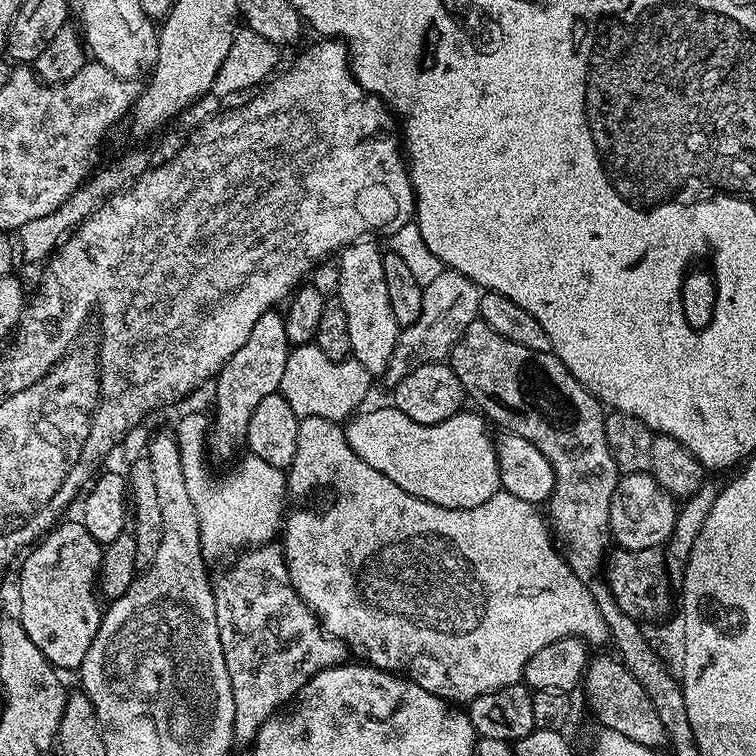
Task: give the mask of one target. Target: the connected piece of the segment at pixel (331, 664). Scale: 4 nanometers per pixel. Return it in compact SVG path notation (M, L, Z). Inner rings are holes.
M269 542L259 546L253 546L247 550L241 551L235 557L236 560L220 577L213 579L212 594L214 596L214 610L216 611L216 621L218 622L218 638L222 638L222 654L226 658L226 670L230 670L230 682L234 690L234 736L237 741L248 740L248 742L255 741L258 730L268 719L277 715L281 711L280 707L284 703L295 701L299 696L300 691L306 686L306 682L310 682L310 678L314 678L314 674L318 674L327 668L334 668L338 664L345 663L346 645L344 641L339 640L336 636L331 636L328 631L324 629L323 623L319 616L312 611L311 608L305 604L304 600L296 592L292 585L292 579L288 573L288 567L284 561L284 553L275 543Z

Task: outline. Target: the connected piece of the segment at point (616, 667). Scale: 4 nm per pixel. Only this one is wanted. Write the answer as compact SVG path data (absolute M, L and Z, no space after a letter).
M593 655L584 669L582 692L588 695L588 708L596 715L601 729L626 734L626 738L647 748L663 749L667 745L668 735L662 722L658 722L658 710L654 710L650 694L642 690L642 682L619 659Z

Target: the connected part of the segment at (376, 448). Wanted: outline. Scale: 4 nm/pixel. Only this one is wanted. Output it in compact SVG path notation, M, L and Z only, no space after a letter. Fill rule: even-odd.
M395 406L387 407L361 411L344 428L350 450L366 466L374 466L378 474L386 474L406 494L443 508L482 506L501 491L496 445L493 437L488 437L489 425L483 415L461 410L446 418L446 422L423 424L406 418Z

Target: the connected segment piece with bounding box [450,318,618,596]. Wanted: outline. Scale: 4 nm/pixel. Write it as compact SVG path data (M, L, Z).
M479 318L466 326L466 334L462 334L452 347L450 363L454 374L458 374L458 382L462 382L465 397L471 403L473 400L477 404L475 407L493 425L501 424L499 427L503 431L526 438L526 442L538 446L538 450L546 454L546 462L550 462L556 479L556 488L546 502L551 531L572 573L588 587L592 596L600 596L600 592L608 588L602 569L610 552L610 498L614 498L618 479L618 469L606 442L606 412L601 401L586 386L582 386L582 382L578 382L578 378L574 378L574 374L570 374L570 370L566 370L566 366L552 352L526 350L526 346L518 346L518 342L510 342L510 338L502 338L502 334L490 330L490 326Z

